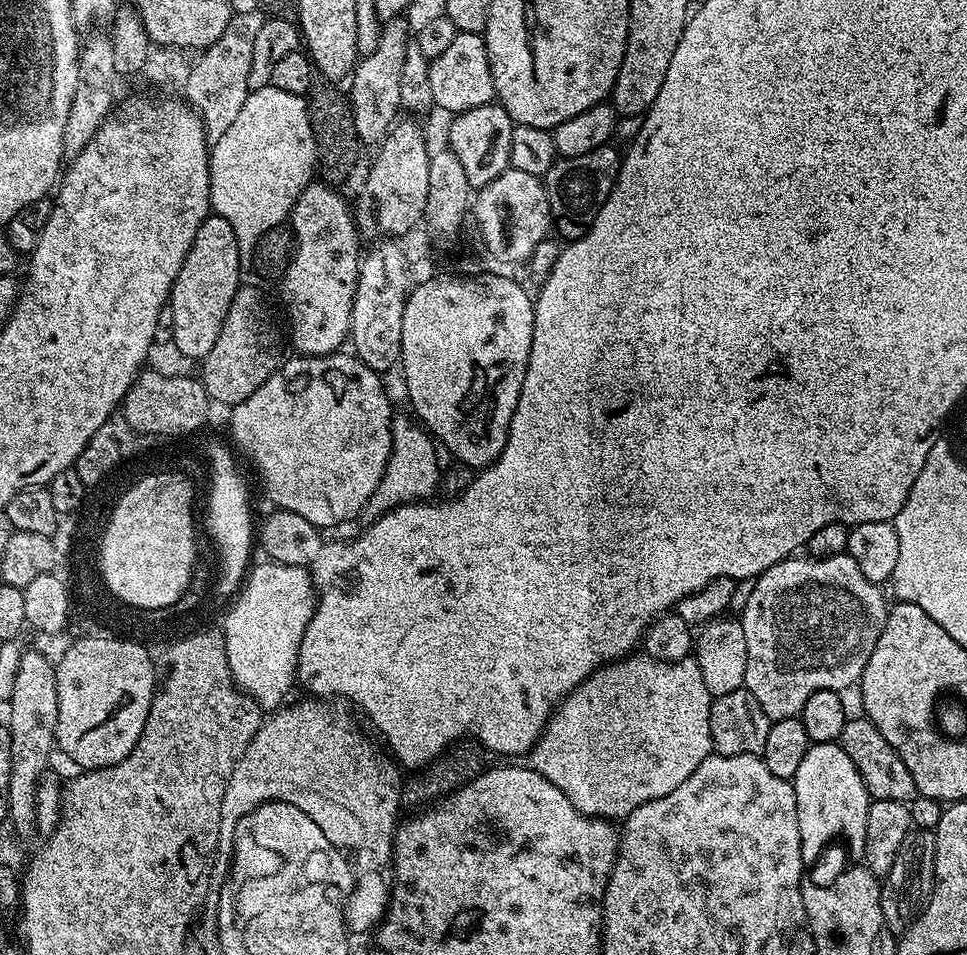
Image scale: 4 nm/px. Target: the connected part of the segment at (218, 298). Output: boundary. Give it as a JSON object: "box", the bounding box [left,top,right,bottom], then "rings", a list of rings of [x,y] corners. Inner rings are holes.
{"box":[170,214,242,362],"rings":[[[209,214],[202,226],[198,226],[198,234],[194,234],[194,242],[182,262],[182,270],[178,270],[170,297],[172,340],[182,355],[200,362],[213,349],[223,319],[230,309],[231,299],[242,285],[240,267],[242,261],[238,238],[234,238],[230,222],[221,216]]]}

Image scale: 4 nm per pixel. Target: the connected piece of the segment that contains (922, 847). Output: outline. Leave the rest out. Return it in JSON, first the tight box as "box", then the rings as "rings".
{"box":[880,828,936,934],"rings":[[[916,828],[909,830],[906,838],[902,838],[902,846],[898,846],[898,858],[894,858],[894,866],[890,866],[888,875],[883,877],[880,890],[882,918],[886,918],[886,926],[893,934],[904,933],[923,912],[929,896],[932,895],[932,880],[936,877],[935,857],[935,831]]]}

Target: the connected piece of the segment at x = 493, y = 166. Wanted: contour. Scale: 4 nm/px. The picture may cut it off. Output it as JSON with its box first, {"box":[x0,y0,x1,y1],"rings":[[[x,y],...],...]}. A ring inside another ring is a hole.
{"box":[447,102,514,189],"rings":[[[493,102],[486,106],[474,106],[474,110],[457,112],[451,120],[447,147],[451,148],[458,158],[473,189],[485,188],[510,166],[510,134],[514,127],[510,114],[506,114],[501,104]]]}

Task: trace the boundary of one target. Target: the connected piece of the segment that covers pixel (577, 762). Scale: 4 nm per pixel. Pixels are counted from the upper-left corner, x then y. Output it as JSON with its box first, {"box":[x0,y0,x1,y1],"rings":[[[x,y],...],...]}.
{"box":[526,654,714,821],"rings":[[[629,654],[622,660],[614,660],[612,663],[604,665],[603,668],[594,672],[590,679],[583,680],[569,696],[565,696],[557,704],[555,712],[548,720],[548,727],[545,728],[540,741],[526,756],[530,767],[538,774],[542,774],[542,778],[546,778],[546,782],[554,782],[554,786],[558,786],[558,790],[562,790],[562,794],[566,794],[566,798],[570,798],[570,802],[574,802],[578,811],[587,816],[598,816],[601,820],[623,821],[631,812],[638,810],[638,806],[642,806],[654,798],[662,798],[666,794],[670,794],[670,790],[678,790],[678,786],[682,786],[682,782],[686,782],[686,778],[690,778],[690,774],[694,774],[694,770],[698,770],[698,766],[702,766],[704,759],[713,755],[714,752],[710,738],[710,706],[714,697],[706,688],[705,679],[695,655],[688,655],[680,661],[658,661],[645,654],[636,655]]]}

